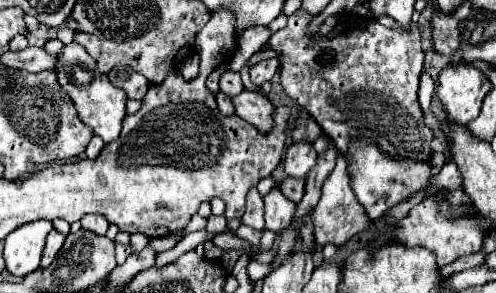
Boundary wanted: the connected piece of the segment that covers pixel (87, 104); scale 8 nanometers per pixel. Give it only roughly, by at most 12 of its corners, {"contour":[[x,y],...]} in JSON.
{"contour":[[78,43],[60,51],[58,83],[80,119],[110,143],[128,97]]}

